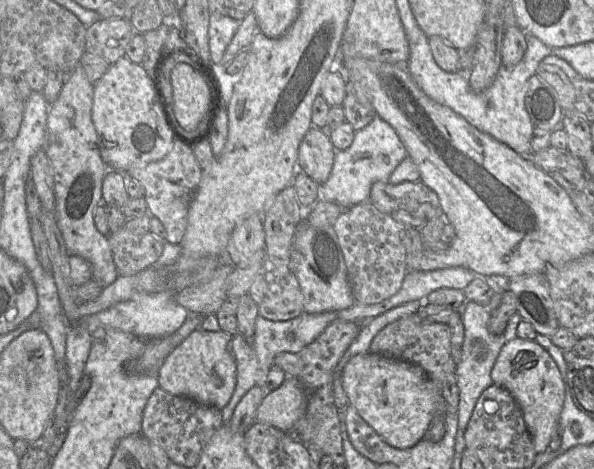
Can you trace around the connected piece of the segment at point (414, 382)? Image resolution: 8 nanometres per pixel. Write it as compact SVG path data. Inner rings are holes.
M372 352L355 355L348 361L342 371L342 386L359 415L397 449L411 448L425 437L443 397L438 385L420 366Z

